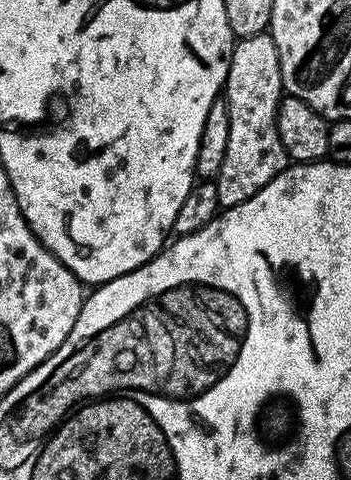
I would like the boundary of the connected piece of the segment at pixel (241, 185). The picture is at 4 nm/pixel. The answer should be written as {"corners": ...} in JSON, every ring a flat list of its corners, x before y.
{"corners":[[269,32,241,38,230,56,224,86,228,107,228,151,216,178,218,203,222,209,231,209,252,199,256,191,268,187,276,175,285,171,288,158,278,130,278,108,283,96,280,55]]}

